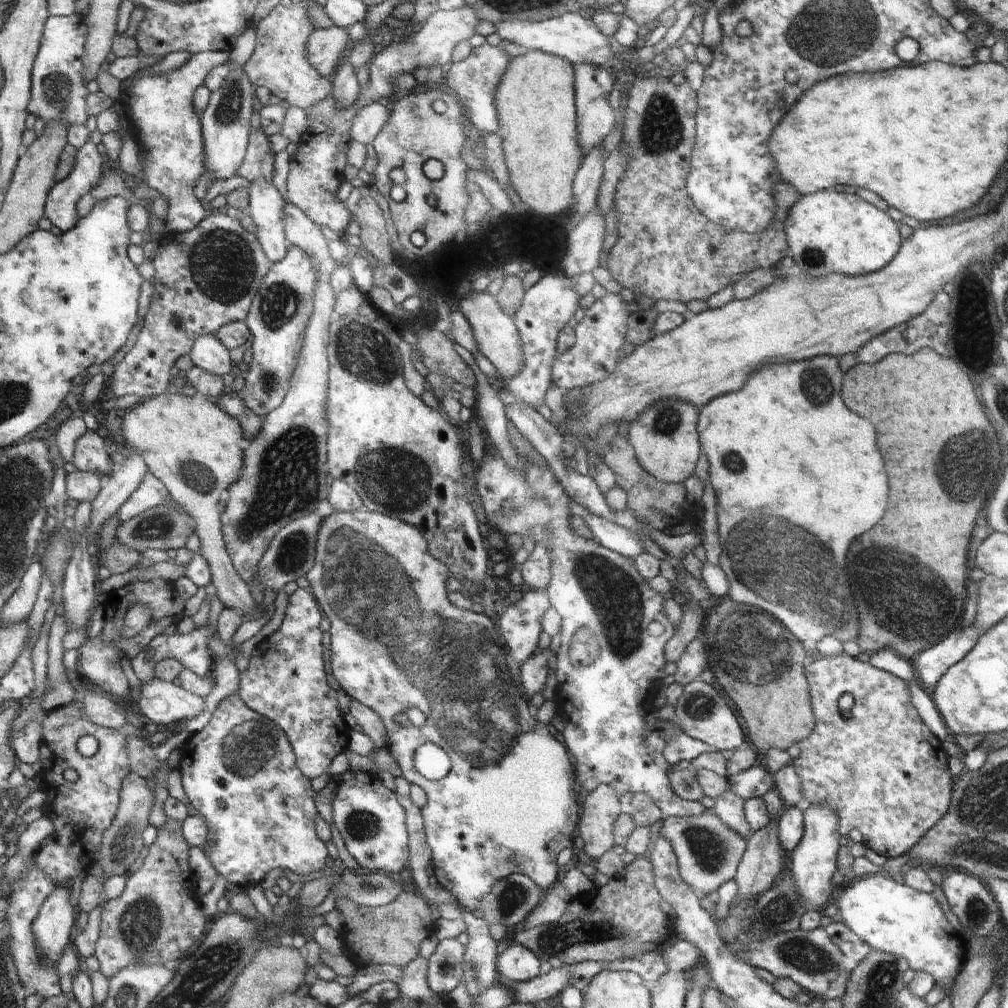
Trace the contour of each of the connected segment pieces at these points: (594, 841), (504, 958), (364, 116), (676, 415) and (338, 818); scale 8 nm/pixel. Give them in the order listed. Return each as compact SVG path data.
M608 783L598 785L590 791L582 803L579 836L584 840L583 850L593 861L614 846L612 826L620 814L620 802L614 794L613 786Z
M505 942L497 955L497 971L511 981L526 982L540 975L540 961L525 946Z
M372 103L359 109L353 118L351 135L354 141L372 144L379 132L391 122L393 110L381 105Z
M681 399L656 401L629 428L629 441L636 451L638 462L654 478L665 483L682 483L694 476L701 457L701 441L697 431L700 410Z
M348 770L342 774L341 780L333 800L333 822L336 825L335 831L343 838L347 851L359 864L360 871L380 871L387 874L400 872L408 862L408 833L405 810L396 800L396 794L382 784L378 774Z

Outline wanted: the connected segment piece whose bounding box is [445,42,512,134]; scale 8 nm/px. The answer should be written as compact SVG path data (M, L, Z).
M483 43L479 47L474 47L470 55L464 60L456 63L450 63L445 68L446 85L450 90L457 92L458 98L461 98L462 104L466 105L468 112L468 121L474 123L478 130L487 133L496 133L498 122L496 122L497 108L494 92L496 92L498 81L501 80L508 69L508 54L500 47L493 47L488 43Z

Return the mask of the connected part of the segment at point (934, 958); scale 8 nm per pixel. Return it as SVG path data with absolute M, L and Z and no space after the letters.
M875 874L866 878L855 878L845 886L833 903L836 904L844 924L853 930L858 938L869 943L872 949L905 958L909 968L915 972L928 971L935 978L936 985L941 985L947 995L950 989L954 989L956 978L968 961L968 942L960 931L952 928L932 894L914 890L904 882L899 883L889 876Z

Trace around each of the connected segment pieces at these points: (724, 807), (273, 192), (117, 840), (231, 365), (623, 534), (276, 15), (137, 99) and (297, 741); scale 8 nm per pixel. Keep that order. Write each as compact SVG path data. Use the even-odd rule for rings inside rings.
M728 788L715 798L712 812L726 823L730 830L736 831L744 840L748 840L752 830L743 811L744 801Z
M264 180L250 183L246 213L254 220L262 250L272 264L280 262L290 251L290 244L285 237L285 203L286 200L273 183Z
M130 773L125 780L125 788L121 794L121 808L116 815L117 820L111 824L111 827L105 832L104 844L98 861L106 875L128 876L130 868L136 864L136 860L142 856L144 850L144 832L150 826L150 816L156 808L156 792L151 787L149 780L140 773Z
M217 334L198 339L190 355L196 366L217 375L230 374L236 366L229 348Z
M592 513L582 519L592 532L594 540L607 549L628 558L634 558L644 551L639 538L627 528Z
M303 1L289 7L281 4L275 6L254 27L257 34L255 49L243 69L255 87L264 86L270 90L272 96L278 96L284 105L304 110L333 92L332 78L321 77L308 64L304 54L306 41L314 28L310 24Z
M230 51L195 53L193 59L174 74L154 75L149 68L138 70L130 79L131 86L123 89L120 102L124 103L130 112L134 128L133 138L136 140L140 148L140 155L143 158L145 171L144 177L140 178L140 183L145 184L149 190L157 190L167 200L169 209L167 210L166 222L169 223L174 232L194 230L208 217L205 203L197 195L198 183L204 178L207 169L205 134L201 117L198 117L198 114L194 112L192 98L198 92L198 88L205 84L214 68L232 62L233 58L234 53Z
M298 587L289 596L284 621L277 631L266 637L250 657L248 669L239 674L239 694L238 696L258 714L265 715L266 718L273 719L278 726L289 737L297 755L297 765L306 776L318 780L318 776L323 775L330 760L340 754L344 748L348 748L348 734L350 729L344 722L344 716L338 706L338 696L336 692L328 686L326 670L324 670L324 660L322 660L322 632L318 628L322 620L322 614L318 610L318 604L314 596L308 592L308 588Z

